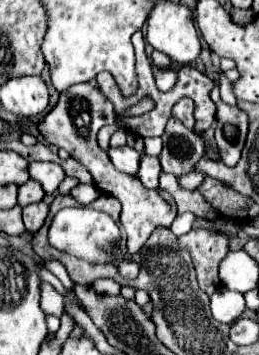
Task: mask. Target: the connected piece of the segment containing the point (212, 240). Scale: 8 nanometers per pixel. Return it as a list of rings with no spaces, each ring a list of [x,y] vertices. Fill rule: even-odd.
[[[193,229],[179,237],[179,245],[191,253],[199,287],[207,295],[213,295],[221,287],[219,265],[229,253],[229,237],[213,229]]]

